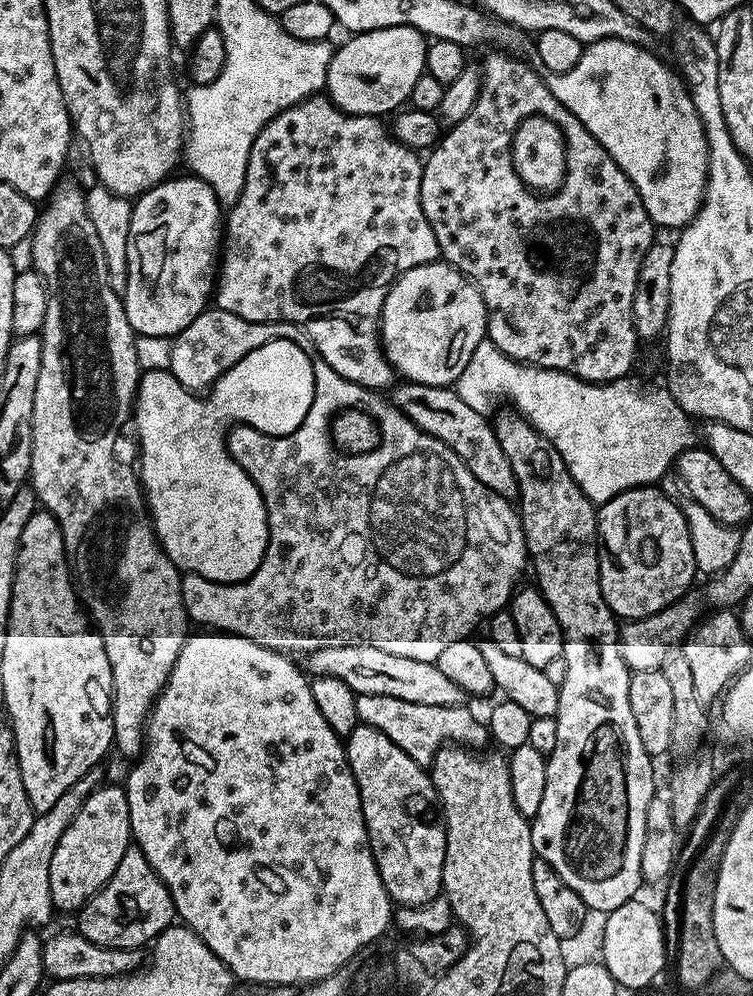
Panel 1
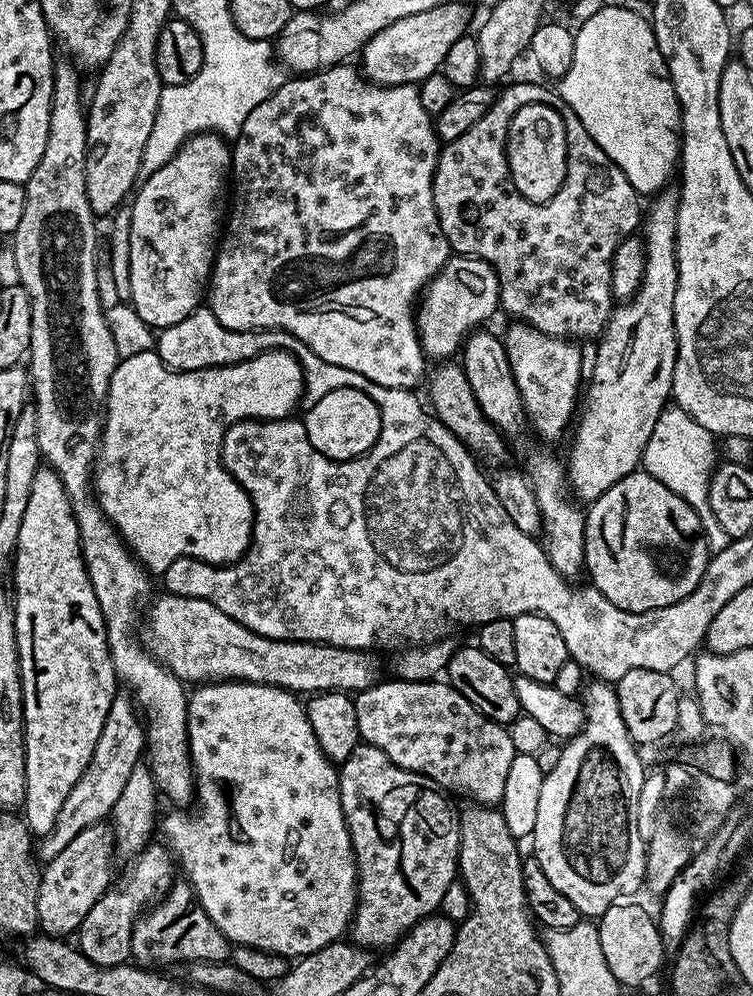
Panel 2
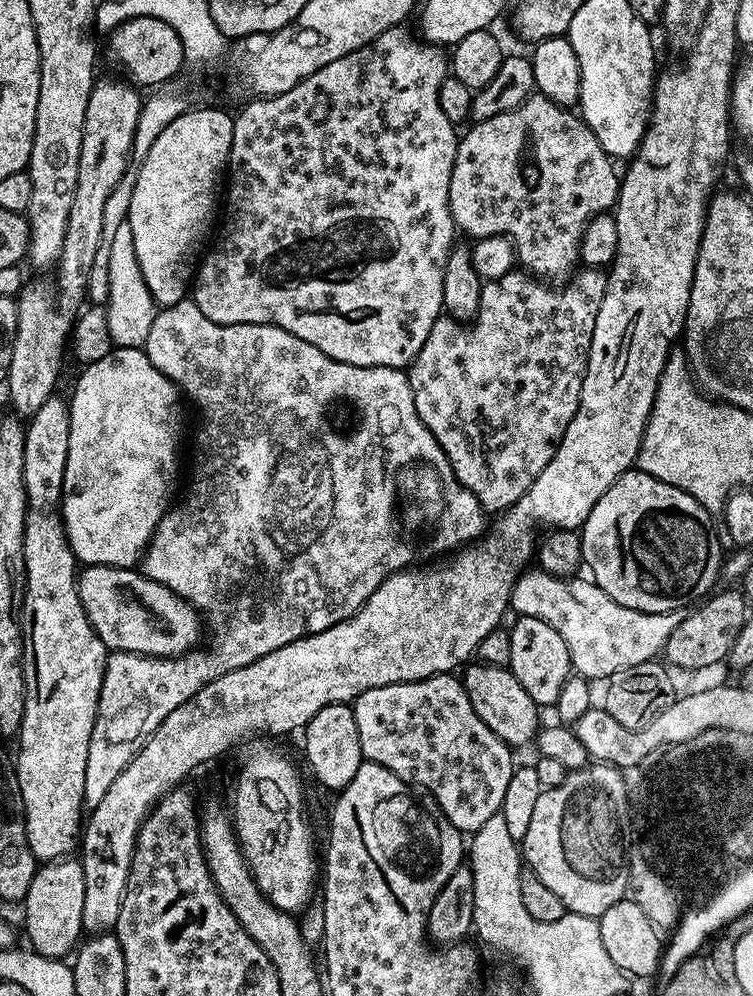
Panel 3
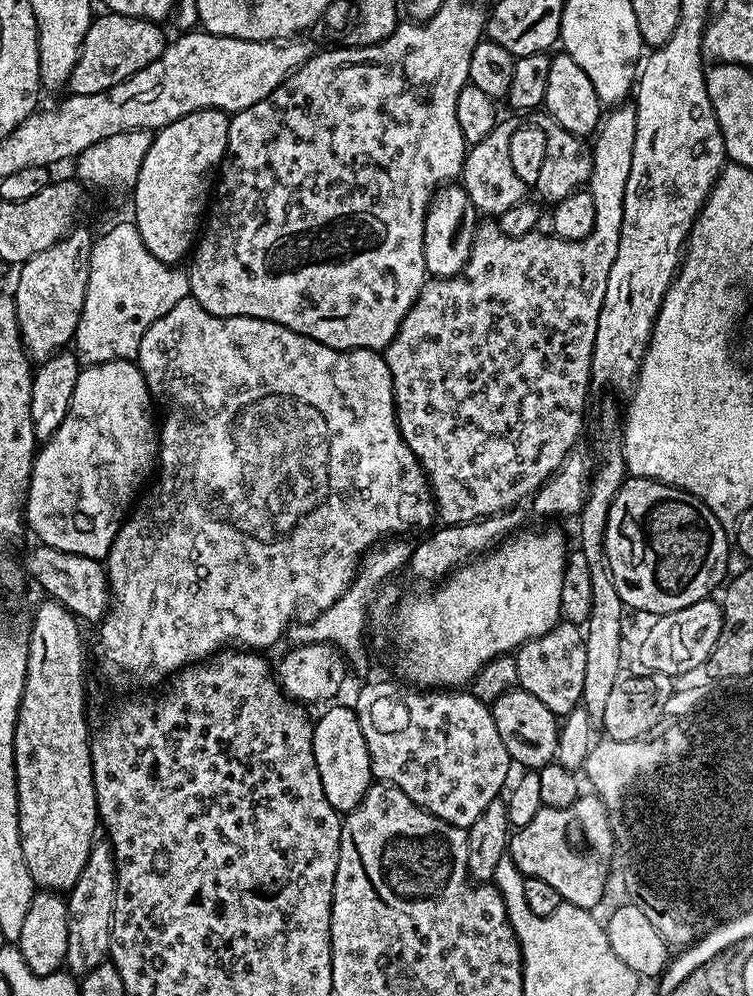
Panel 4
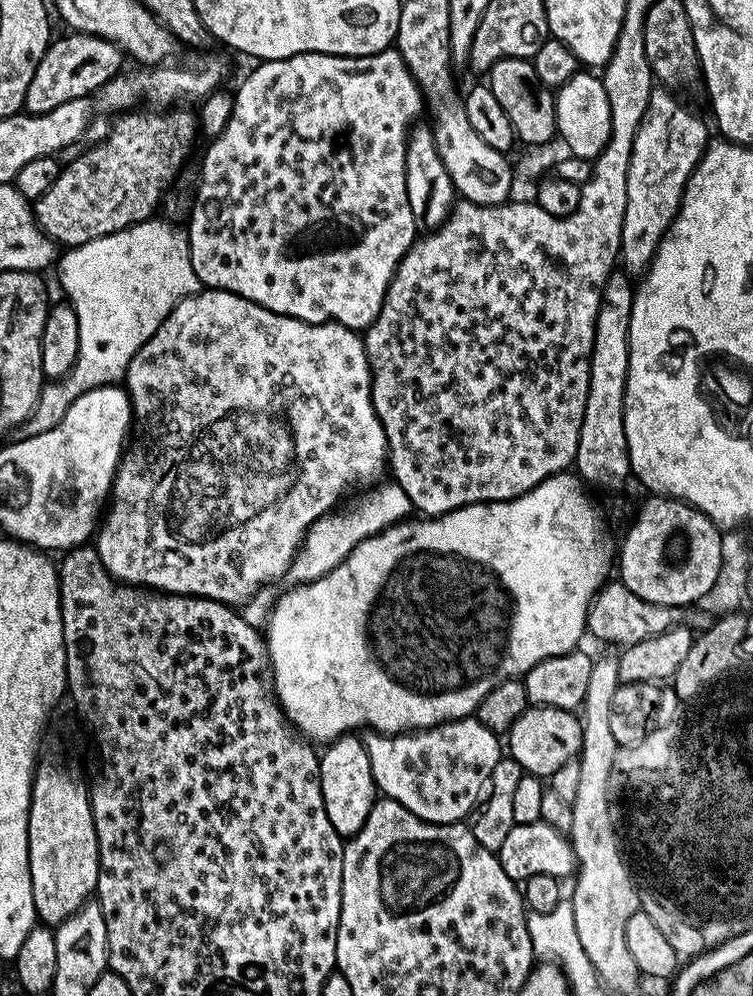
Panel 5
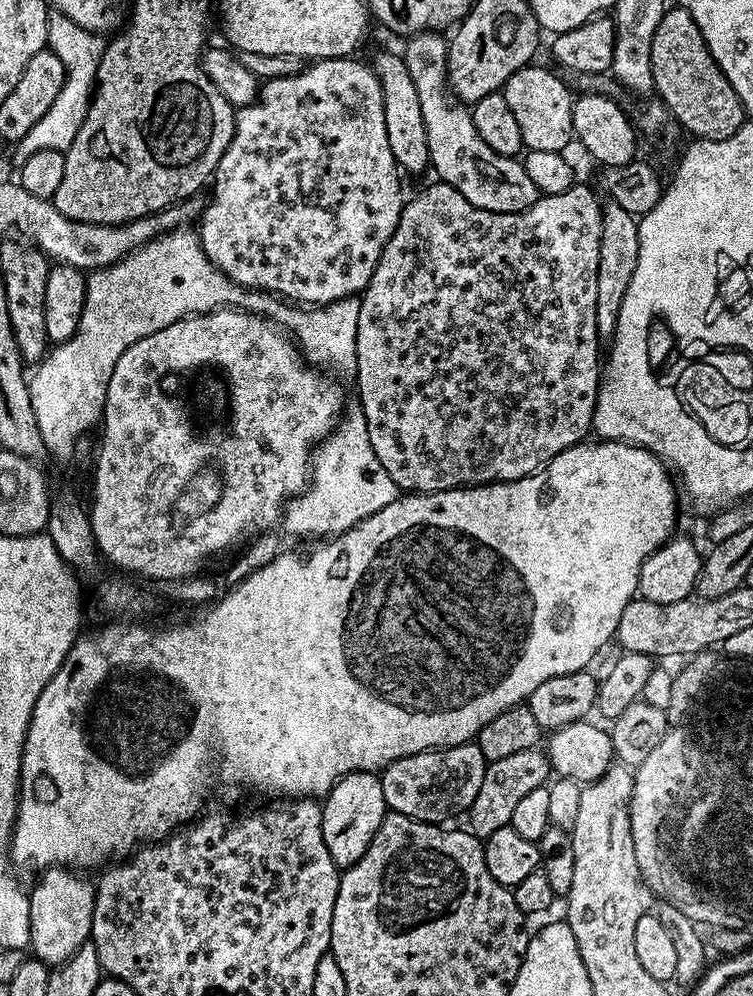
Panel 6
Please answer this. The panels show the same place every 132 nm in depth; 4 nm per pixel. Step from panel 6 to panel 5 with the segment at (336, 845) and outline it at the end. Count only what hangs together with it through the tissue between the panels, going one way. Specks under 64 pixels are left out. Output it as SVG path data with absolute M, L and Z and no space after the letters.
M345 734L333 740L323 749L320 756L320 785L322 786L322 802L326 802L326 815L330 817L330 826L338 830L342 838L351 838L362 830L366 818L370 818L370 810L378 799L378 789L371 774L370 758L367 756L365 741L356 734Z

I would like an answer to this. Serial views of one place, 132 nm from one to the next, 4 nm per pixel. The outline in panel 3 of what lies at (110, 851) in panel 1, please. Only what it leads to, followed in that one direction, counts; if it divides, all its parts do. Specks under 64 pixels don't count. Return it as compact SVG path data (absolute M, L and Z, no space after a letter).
M61 858L37 867L34 882L30 882L30 890L26 890L26 898L22 901L24 932L28 935L31 951L52 960L67 957L67 952L71 953L82 940L82 901L85 898L86 878L79 859Z

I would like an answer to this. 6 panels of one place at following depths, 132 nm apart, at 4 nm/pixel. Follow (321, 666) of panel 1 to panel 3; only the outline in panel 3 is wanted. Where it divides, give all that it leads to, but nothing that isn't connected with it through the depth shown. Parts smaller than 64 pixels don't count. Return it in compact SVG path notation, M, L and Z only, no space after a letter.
M89 564L79 569L76 593L97 638L112 652L179 658L197 647L202 617L188 601L136 568Z

